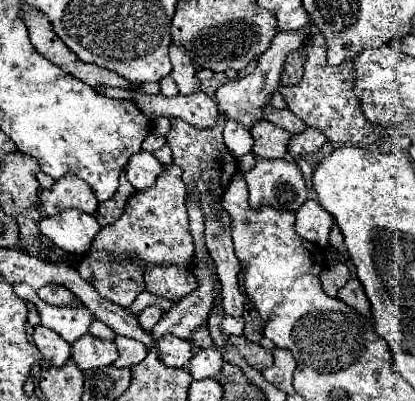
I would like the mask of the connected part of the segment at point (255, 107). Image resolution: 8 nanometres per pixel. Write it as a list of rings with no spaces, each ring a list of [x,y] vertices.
[[[310,28],[308,32],[278,32],[270,44],[270,48],[260,56],[256,70],[242,78],[242,80],[234,80],[234,82],[226,82],[224,86],[220,86],[216,90],[216,100],[218,100],[218,110],[226,114],[226,118],[232,118],[236,122],[242,122],[248,130],[260,122],[264,118],[264,108],[270,104],[270,98],[276,94],[278,86],[280,86],[280,72],[284,66],[284,60],[288,56],[288,52],[298,50],[304,46],[304,40],[308,40]]]

